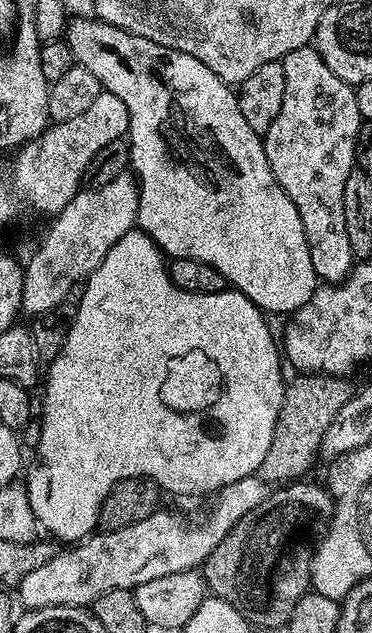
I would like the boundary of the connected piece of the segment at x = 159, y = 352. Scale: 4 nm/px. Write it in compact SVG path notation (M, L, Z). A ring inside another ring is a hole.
M141 230L124 234L124 238L120 238L120 242L112 246L112 250L108 250L104 262L96 266L81 292L82 296L77 297L78 309L68 330L68 338L58 357L45 369L46 376L44 372L46 393L42 396L42 433L38 436L38 461L30 472L30 480L25 481L32 514L38 519L39 525L45 531L47 528L55 541L81 541L98 528L98 511L104 498L108 498L112 486L128 478L143 476L145 480L153 480L163 493L202 496L205 492L217 494L224 486L232 486L232 482L240 482L240 478L255 475L260 462L264 462L264 454L268 454L268 446L272 446L272 430L276 430L282 395L286 392L286 384L282 380L284 360L280 355L280 344L276 336L270 333L270 328L266 325L267 317L262 309L255 306L242 292L227 290L196 294L180 290L170 277L167 257L156 246L156 242L152 242L148 233Z

